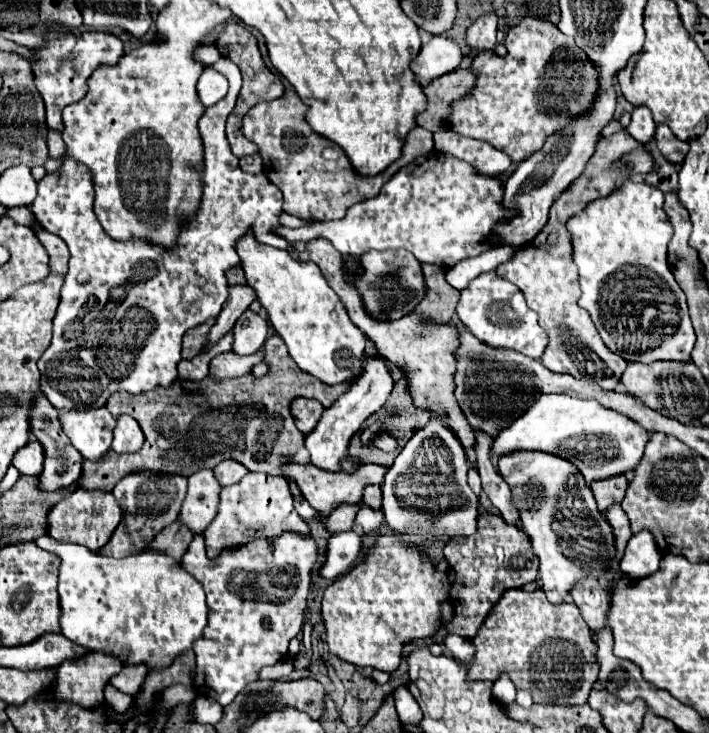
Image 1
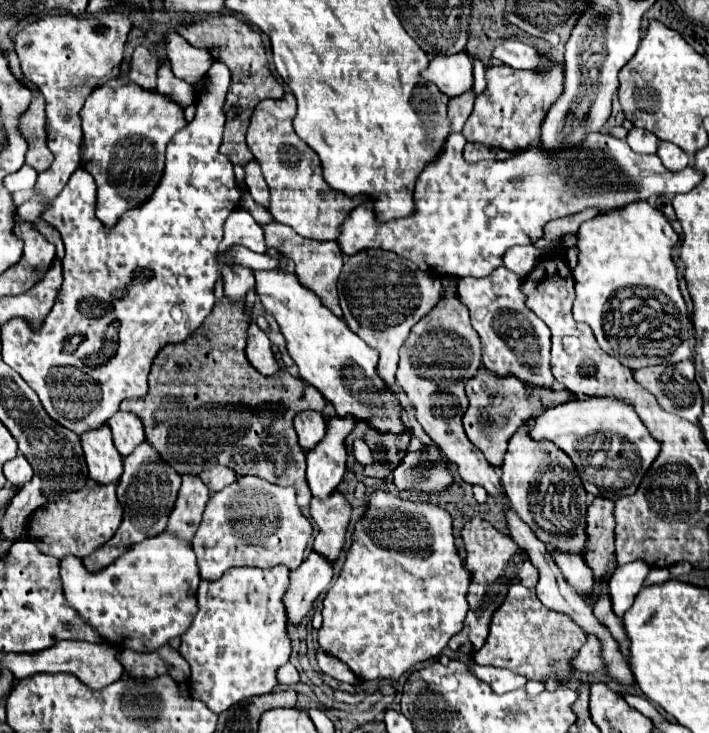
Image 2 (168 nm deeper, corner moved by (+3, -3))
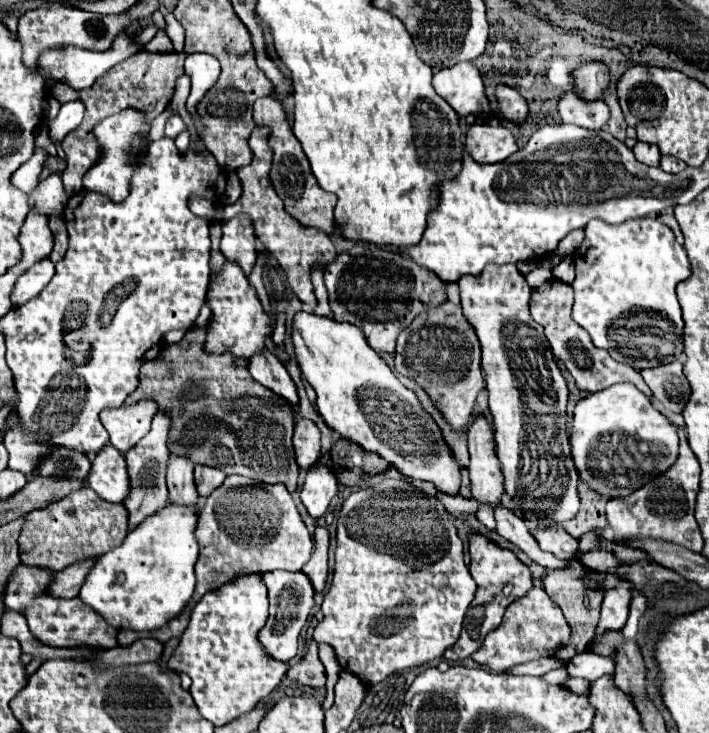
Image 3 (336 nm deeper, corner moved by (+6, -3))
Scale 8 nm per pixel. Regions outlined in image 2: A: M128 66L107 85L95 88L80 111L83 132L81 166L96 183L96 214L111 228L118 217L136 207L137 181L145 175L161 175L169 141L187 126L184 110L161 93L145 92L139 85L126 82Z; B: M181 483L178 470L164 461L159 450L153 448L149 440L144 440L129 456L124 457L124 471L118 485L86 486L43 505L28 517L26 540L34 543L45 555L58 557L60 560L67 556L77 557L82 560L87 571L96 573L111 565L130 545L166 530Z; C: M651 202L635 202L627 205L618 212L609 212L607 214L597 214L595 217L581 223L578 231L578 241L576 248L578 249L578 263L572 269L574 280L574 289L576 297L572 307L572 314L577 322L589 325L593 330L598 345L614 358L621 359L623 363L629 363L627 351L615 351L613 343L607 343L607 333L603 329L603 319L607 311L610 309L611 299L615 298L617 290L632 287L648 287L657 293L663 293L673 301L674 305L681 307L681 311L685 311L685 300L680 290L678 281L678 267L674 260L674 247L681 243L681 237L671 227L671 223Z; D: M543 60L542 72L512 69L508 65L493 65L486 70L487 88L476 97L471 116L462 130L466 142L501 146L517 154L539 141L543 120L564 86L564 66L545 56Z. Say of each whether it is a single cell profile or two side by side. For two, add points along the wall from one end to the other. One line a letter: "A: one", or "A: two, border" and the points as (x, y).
A: one
B: two, border (116, 485), (116, 497), (123, 510), (122, 520), (111, 538), (81, 559)
C: one
D: one

